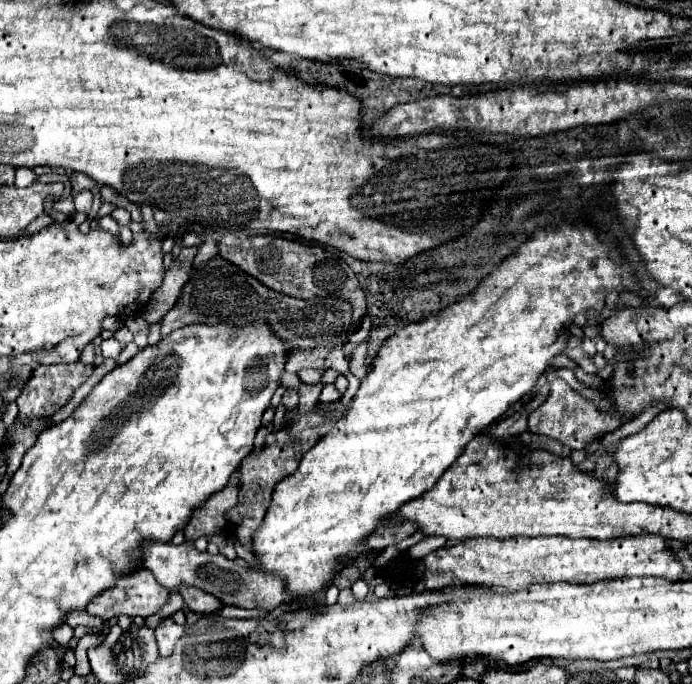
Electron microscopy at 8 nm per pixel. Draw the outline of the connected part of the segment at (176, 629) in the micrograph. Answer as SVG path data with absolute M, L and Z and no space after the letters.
M172 617L164 619L164 621L156 627L154 635L156 635L158 649L160 649L160 655L162 655L162 657L168 657L168 655L172 653L176 641L182 637L182 633L184 633L184 627L178 625L178 623L174 623Z

